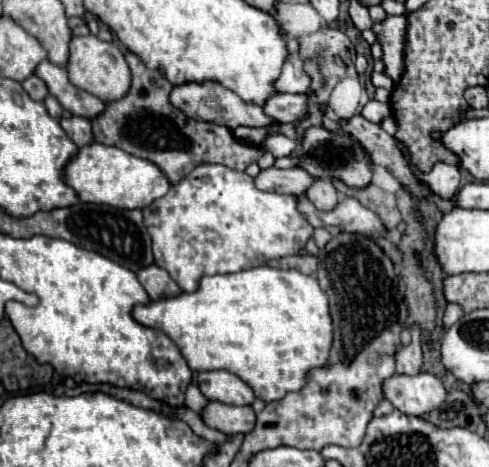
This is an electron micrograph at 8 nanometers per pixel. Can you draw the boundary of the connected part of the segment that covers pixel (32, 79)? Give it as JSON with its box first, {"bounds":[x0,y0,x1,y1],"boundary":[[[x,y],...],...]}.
{"bounds":[23,76,49,100],"boundary":[[[29,76],[29,78],[23,82],[23,86],[25,86],[25,92],[27,92],[33,100],[45,100],[45,96],[49,94],[47,84],[45,84],[41,78],[37,78],[37,76]]]}

